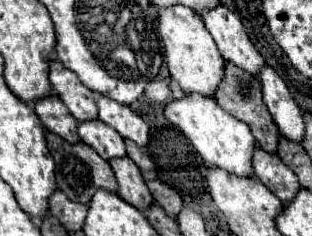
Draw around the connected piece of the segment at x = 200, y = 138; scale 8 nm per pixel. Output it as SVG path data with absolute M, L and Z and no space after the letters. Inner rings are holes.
M185 95L181 101L173 101L165 107L165 117L183 131L183 135L191 141L191 145L195 147L195 151L203 157L203 161L209 167L221 167L227 173L233 173L237 177L251 177L255 175L253 165L251 165L251 157L253 151L257 149L257 141L251 133L251 129L231 117L227 111L223 111L215 99L209 97L201 97L201 95Z

